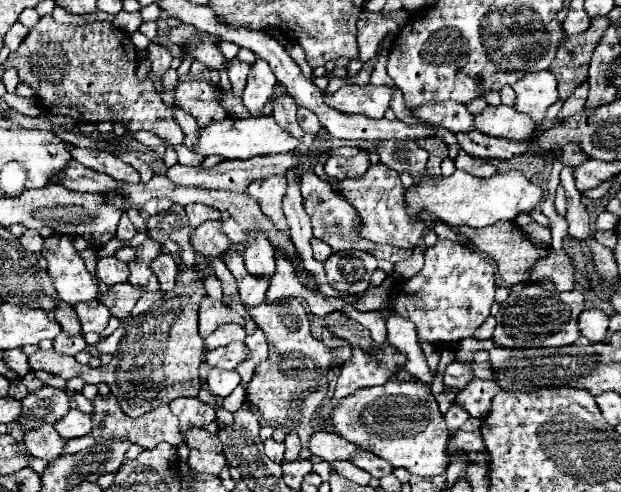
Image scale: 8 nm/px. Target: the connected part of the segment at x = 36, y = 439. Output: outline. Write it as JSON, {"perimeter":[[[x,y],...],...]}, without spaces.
{"perimeter":[[[44,424],[36,430],[26,430],[24,444],[32,456],[54,460],[62,452],[62,446],[66,444],[66,440],[60,438],[60,434],[54,430],[52,424]]]}

